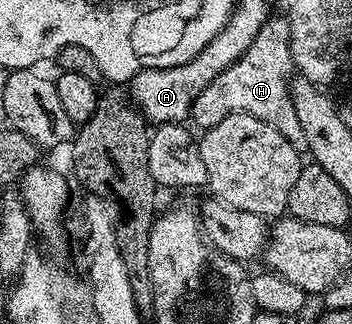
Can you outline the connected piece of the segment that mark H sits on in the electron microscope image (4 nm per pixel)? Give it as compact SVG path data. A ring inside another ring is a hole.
M269 17L257 37L253 37L253 45L245 49L245 53L225 73L218 75L210 85L197 97L191 106L190 122L196 128L206 129L213 125L221 125L225 117L245 113L249 117L257 117L265 121L265 125L273 125L293 149L306 152L305 132L301 129L301 121L297 121L297 109L293 109L291 96L291 80L295 71L294 57L291 56L291 21L290 18L275 19Z

